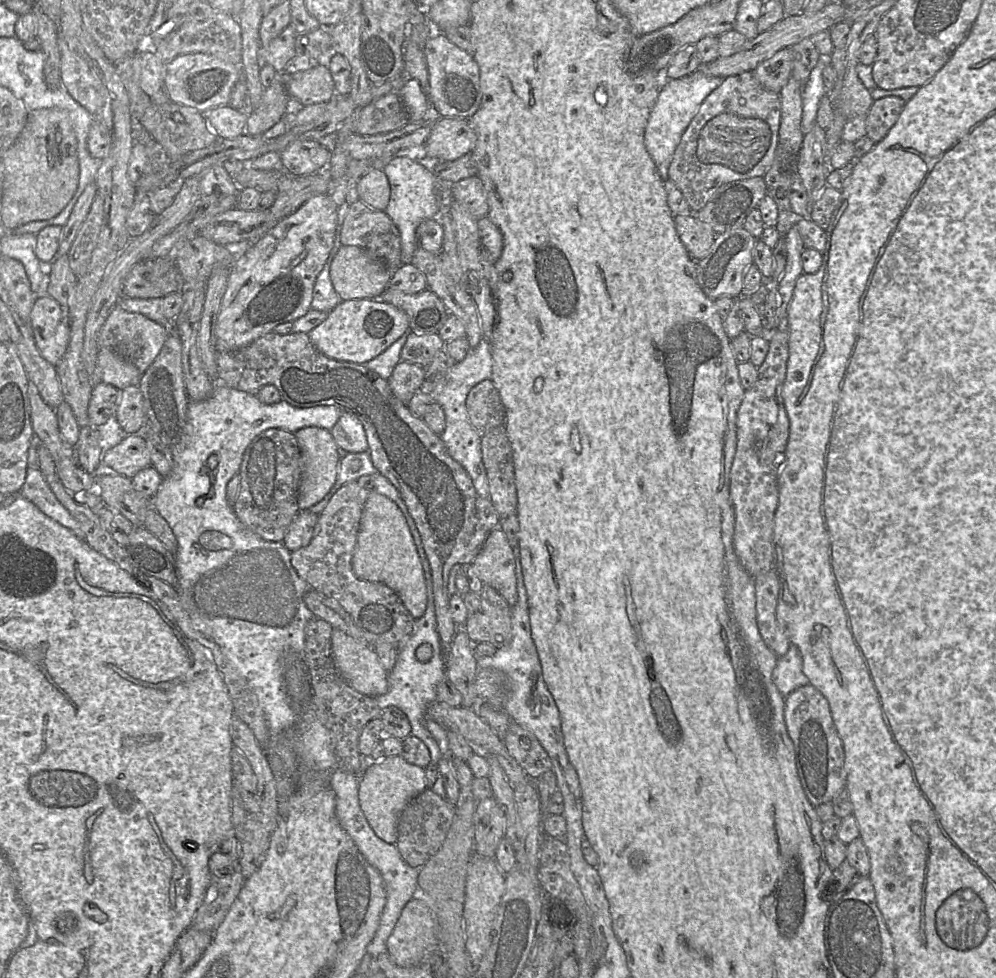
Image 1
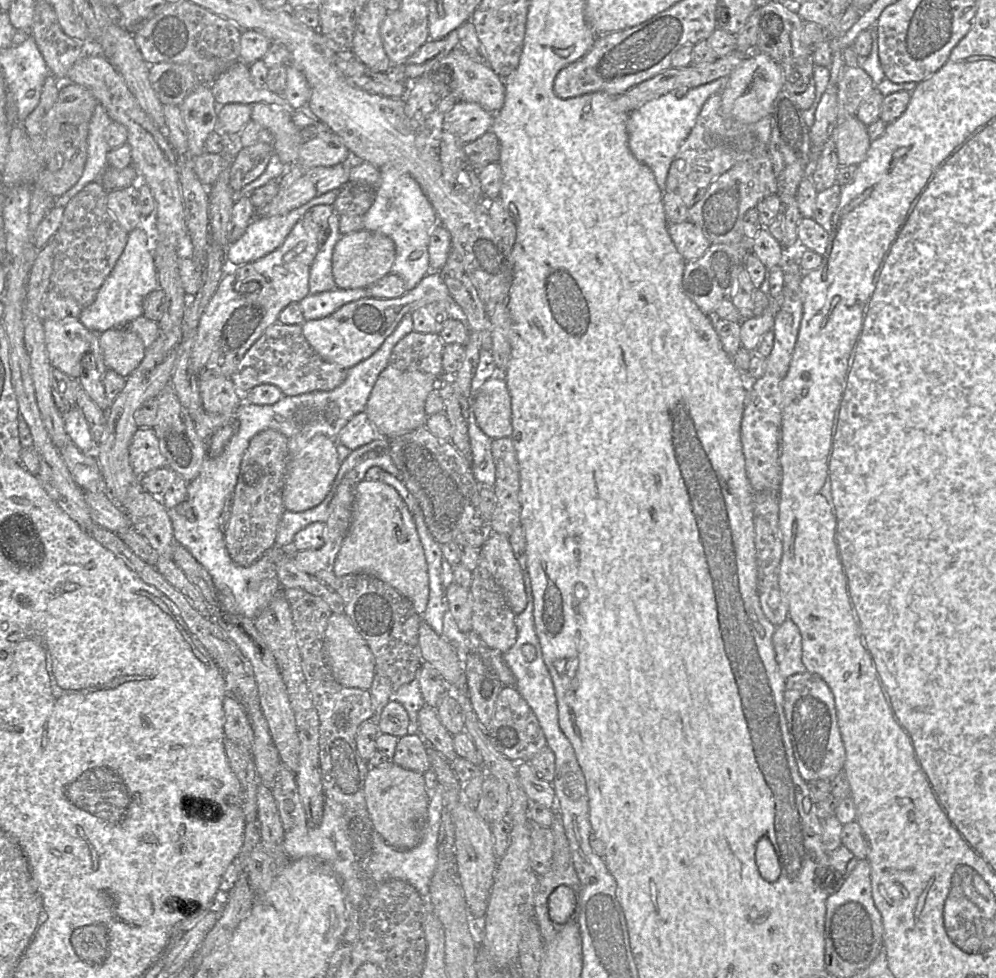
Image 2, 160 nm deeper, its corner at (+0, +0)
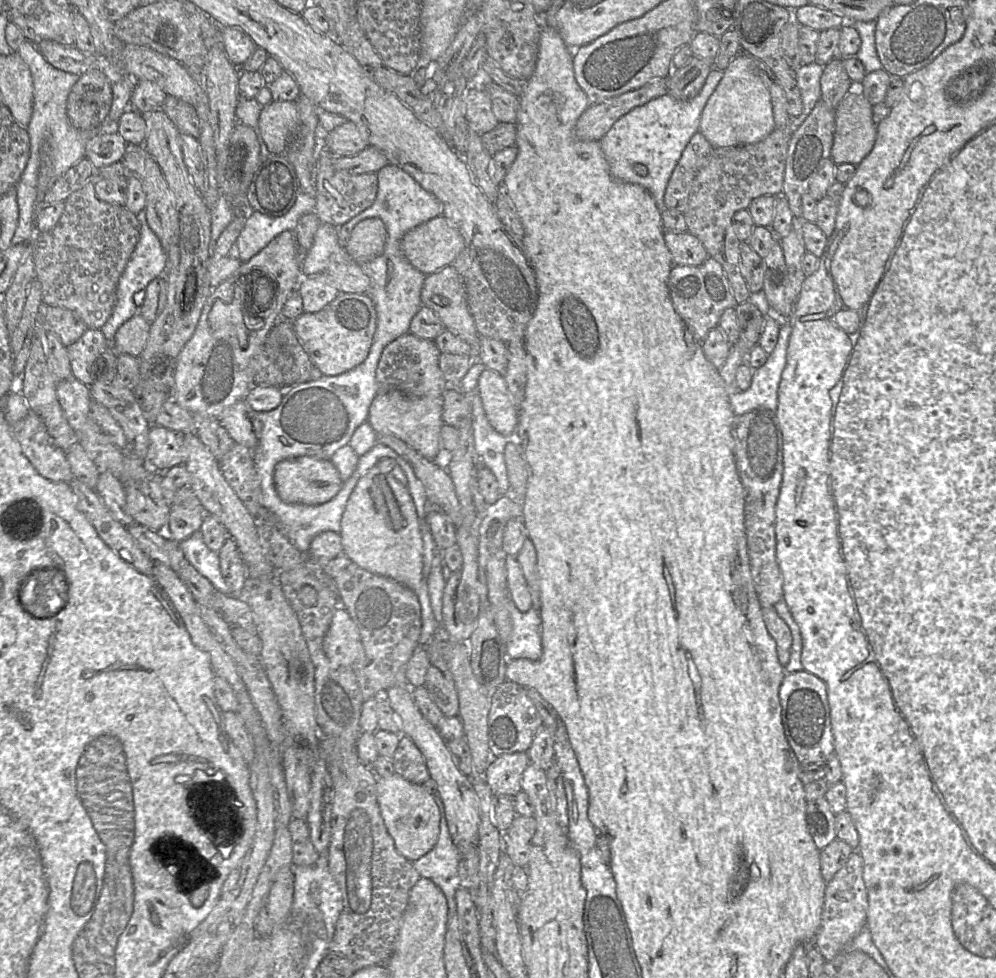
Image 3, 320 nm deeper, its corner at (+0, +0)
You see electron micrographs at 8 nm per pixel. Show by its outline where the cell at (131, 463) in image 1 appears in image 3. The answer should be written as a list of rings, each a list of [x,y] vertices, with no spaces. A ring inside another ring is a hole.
[[[151,425],[148,436],[146,462],[153,470],[165,472],[174,466],[184,465],[187,450],[182,434],[163,426]]]

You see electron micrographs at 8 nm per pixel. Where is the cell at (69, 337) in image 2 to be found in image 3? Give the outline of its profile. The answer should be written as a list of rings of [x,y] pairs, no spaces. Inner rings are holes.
[[[87,328],[75,343],[66,347],[73,377],[89,387],[103,370],[102,354],[108,347],[112,347],[111,342],[100,329]]]

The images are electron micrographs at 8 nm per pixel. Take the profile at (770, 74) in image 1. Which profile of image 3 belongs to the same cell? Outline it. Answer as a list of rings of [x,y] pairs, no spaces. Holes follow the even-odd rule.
[[[739,53],[724,70],[724,75],[711,94],[700,117],[699,131],[714,147],[738,146],[759,142],[775,129],[770,92],[754,73],[754,64],[750,55]]]

